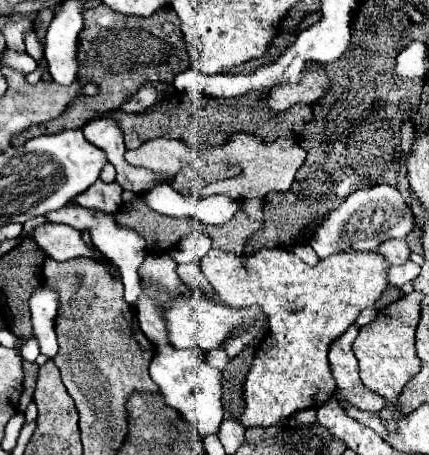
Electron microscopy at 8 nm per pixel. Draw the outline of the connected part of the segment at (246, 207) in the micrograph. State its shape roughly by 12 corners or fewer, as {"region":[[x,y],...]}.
{"region":[[258,198],[244,200],[244,210],[252,220],[264,220]]}

